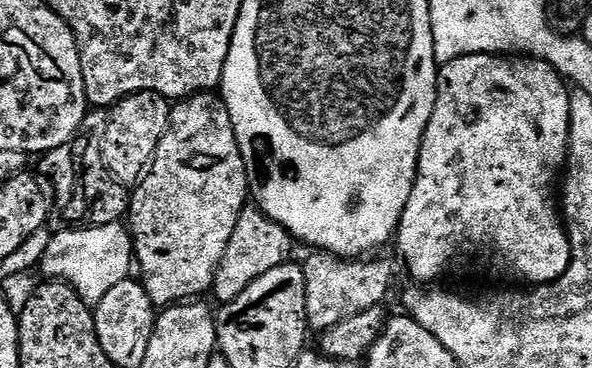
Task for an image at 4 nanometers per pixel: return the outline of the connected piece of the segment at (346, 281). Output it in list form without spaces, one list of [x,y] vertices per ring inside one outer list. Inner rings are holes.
[[[315,251],[308,261],[302,262],[305,275],[305,311],[307,327],[312,334],[324,333],[329,327],[337,327],[345,319],[353,319],[353,315],[361,315],[361,311],[369,311],[369,307],[383,305],[383,296],[391,285],[391,276],[395,269],[387,261],[371,261],[375,259],[344,259],[333,253]]]

